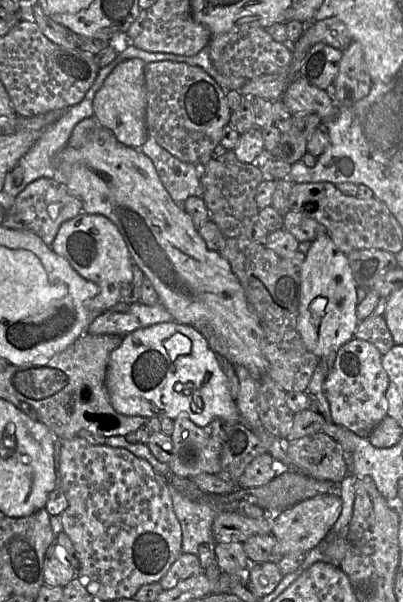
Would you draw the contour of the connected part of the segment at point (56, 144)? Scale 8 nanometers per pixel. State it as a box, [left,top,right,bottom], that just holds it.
[18,61,114,185]

